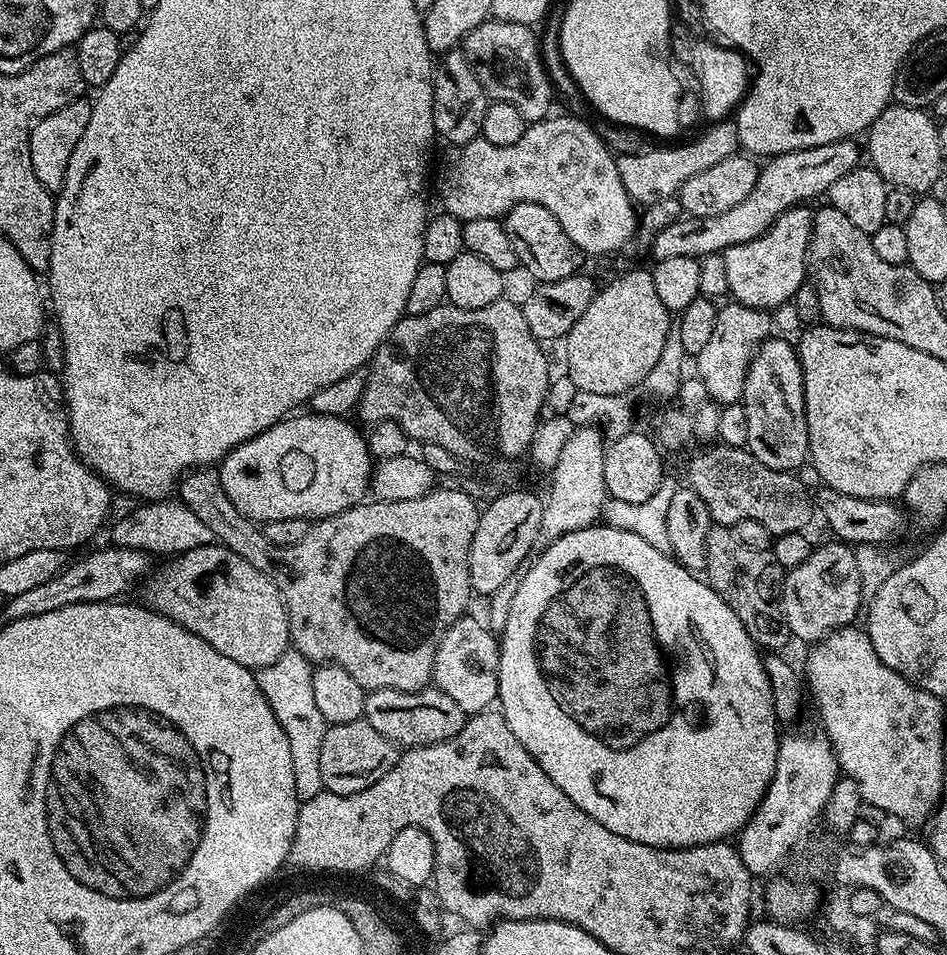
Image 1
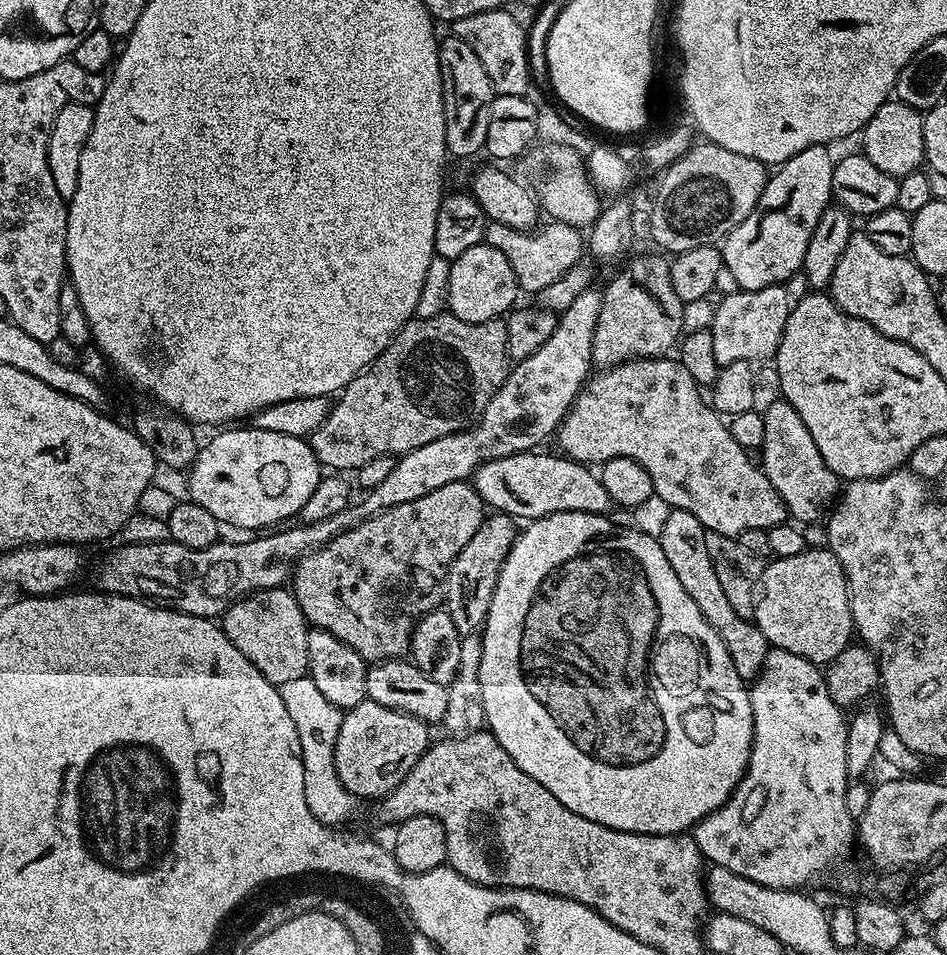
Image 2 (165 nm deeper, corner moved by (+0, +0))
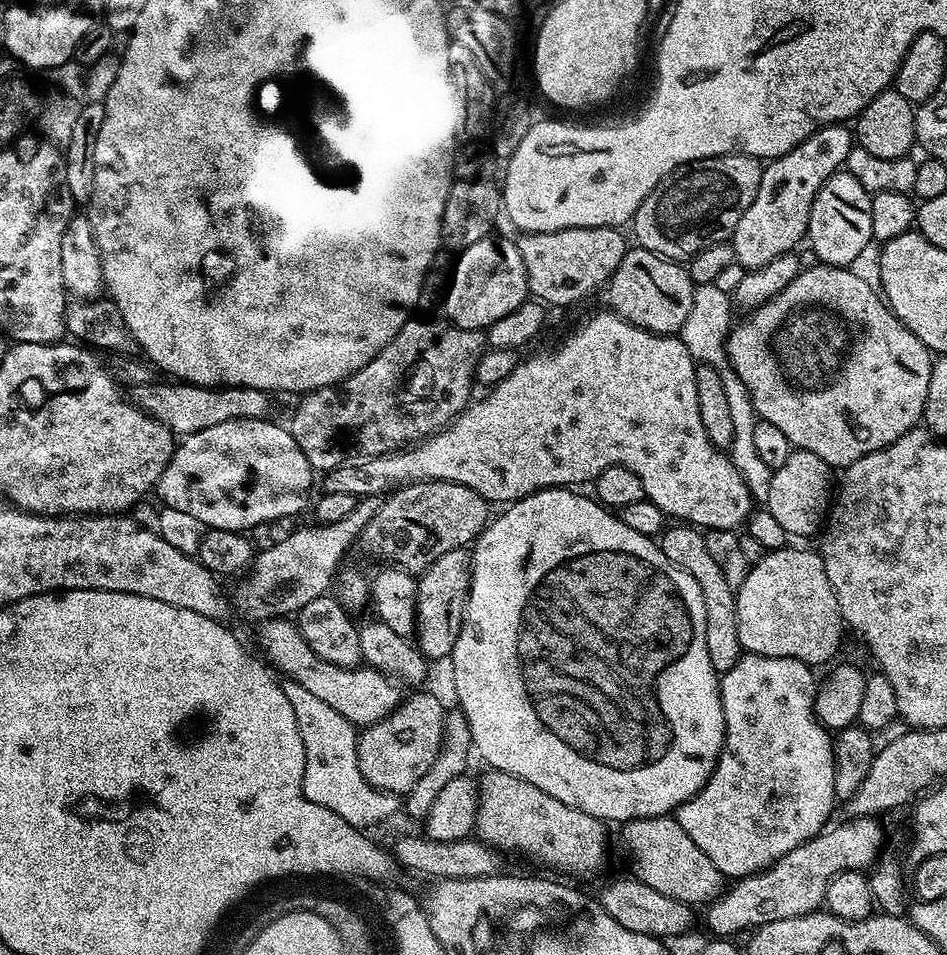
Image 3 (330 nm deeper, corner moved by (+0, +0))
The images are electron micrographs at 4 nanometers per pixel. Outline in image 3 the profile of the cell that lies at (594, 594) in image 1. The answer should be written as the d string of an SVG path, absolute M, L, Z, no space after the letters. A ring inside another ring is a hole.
M568 486L543 488L541 492L535 492L533 496L527 496L507 505L501 511L504 513L497 520L495 517L476 537L474 547L471 549L472 581L468 591L468 605L464 611L464 621L460 627L458 642L450 657L452 684L456 687L456 700L460 703L457 705L470 726L475 755L480 755L488 763L489 769L522 778L526 782L530 782L530 786L538 786L538 790L550 794L550 798L558 798L558 802L582 810L586 814L605 822L611 822L611 820L627 822L666 816L675 813L676 809L681 808L690 798L694 798L694 794L698 794L698 790L702 790L702 786L706 786L706 782L716 765L716 759L720 757L720 751L724 745L724 711L720 697L720 676L714 670L714 666L710 666L710 654L706 654L706 602L702 602L702 590L698 590L698 582L694 582L694 578L690 574L686 574L686 570L674 566L674 562L670 562L670 558L666 558L666 554L662 554L659 543L653 537L638 534L638 530L630 530L630 526L626 526L626 522L622 522L619 515L613 514L605 508L599 500L591 495L588 495L589 497L579 496L576 492L579 491Z

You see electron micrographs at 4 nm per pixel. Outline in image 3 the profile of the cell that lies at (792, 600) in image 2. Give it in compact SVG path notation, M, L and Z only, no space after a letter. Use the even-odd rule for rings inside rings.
M792 547L765 551L762 562L751 565L742 586L735 589L740 647L754 656L794 658L809 666L817 666L826 663L839 650L846 625L834 594L834 586L830 586L830 578L826 578L826 566L819 551Z

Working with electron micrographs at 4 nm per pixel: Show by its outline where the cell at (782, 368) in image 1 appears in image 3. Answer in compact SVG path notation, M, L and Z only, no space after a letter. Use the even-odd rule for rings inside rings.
M793 449L783 466L773 471L770 491L764 502L766 510L781 523L789 537L804 538L819 533L830 510L834 494L832 475L834 470L831 465L823 462L818 455L800 449Z

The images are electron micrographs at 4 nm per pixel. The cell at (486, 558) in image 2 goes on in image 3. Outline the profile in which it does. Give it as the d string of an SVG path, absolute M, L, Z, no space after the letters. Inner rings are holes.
M455 548L438 558L419 573L416 586L416 633L414 643L420 653L435 662L451 657L458 642L464 611L468 605L468 591L472 581L472 553L468 548Z

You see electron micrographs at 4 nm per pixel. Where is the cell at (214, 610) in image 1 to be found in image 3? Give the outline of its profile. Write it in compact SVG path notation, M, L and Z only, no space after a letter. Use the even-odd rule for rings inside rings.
M268 619L272 620L265 622L260 636L264 639L269 654L272 655L271 663L275 671L285 672L283 675L287 679L295 680L298 686L310 690L310 694L315 694L321 702L326 702L333 710L338 710L342 718L357 726L367 726L386 718L395 708L400 707L401 689L392 677L367 666L343 668L334 666L334 662L325 662L322 658L318 658L318 654L314 654L314 650L310 650L310 646L306 646L300 629L291 619Z

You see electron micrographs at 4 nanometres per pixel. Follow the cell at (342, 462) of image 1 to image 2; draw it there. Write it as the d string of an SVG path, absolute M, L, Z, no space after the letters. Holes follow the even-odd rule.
M228 426L225 427L223 430L217 431L220 432L217 434L216 437L213 438L209 444L205 443L203 447L200 449L200 453L196 456L196 461L193 462L191 468L187 469L186 476L188 476L188 492L187 495L197 504L198 506L202 506L202 510L210 510L210 514L214 514L214 518L220 521L221 525L228 526L228 524L233 524L236 528L260 528L256 530L268 530L271 529L273 526L280 526L283 525L285 522L283 520L288 520L295 517L299 512L302 510L302 506L306 506L306 498L310 498L310 494L314 494L314 490L318 485L320 485L322 479L322 465L319 460L316 459L316 456L312 452L312 445L309 443L307 439L298 437L298 436L291 436L290 434L274 434L274 430L258 430L257 428L251 426Z

